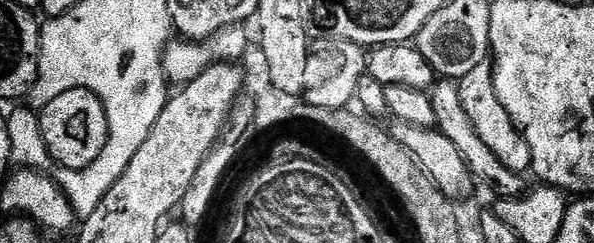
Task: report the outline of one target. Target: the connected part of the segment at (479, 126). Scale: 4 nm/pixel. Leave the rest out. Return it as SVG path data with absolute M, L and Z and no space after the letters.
M489 61L481 62L468 76L457 79L460 100L464 103L464 112L468 112L468 120L472 120L472 128L476 128L476 136L484 140L484 144L504 168L525 175L532 167L532 148L528 148L528 140L516 128L512 116L508 116L508 108L500 104L500 96L496 96L494 68Z

